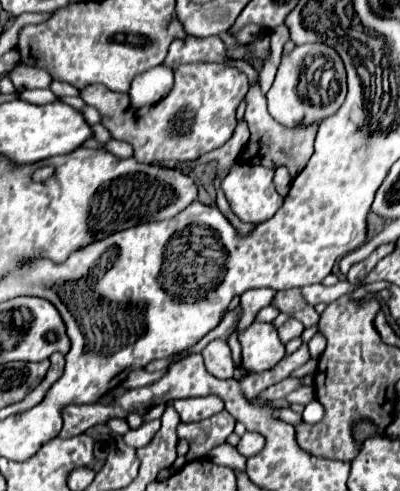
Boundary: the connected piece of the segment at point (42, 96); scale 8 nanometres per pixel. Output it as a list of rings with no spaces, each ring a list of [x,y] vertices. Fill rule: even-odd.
[[[50,89],[22,90],[18,92],[18,98],[36,105],[44,105],[58,100]]]

